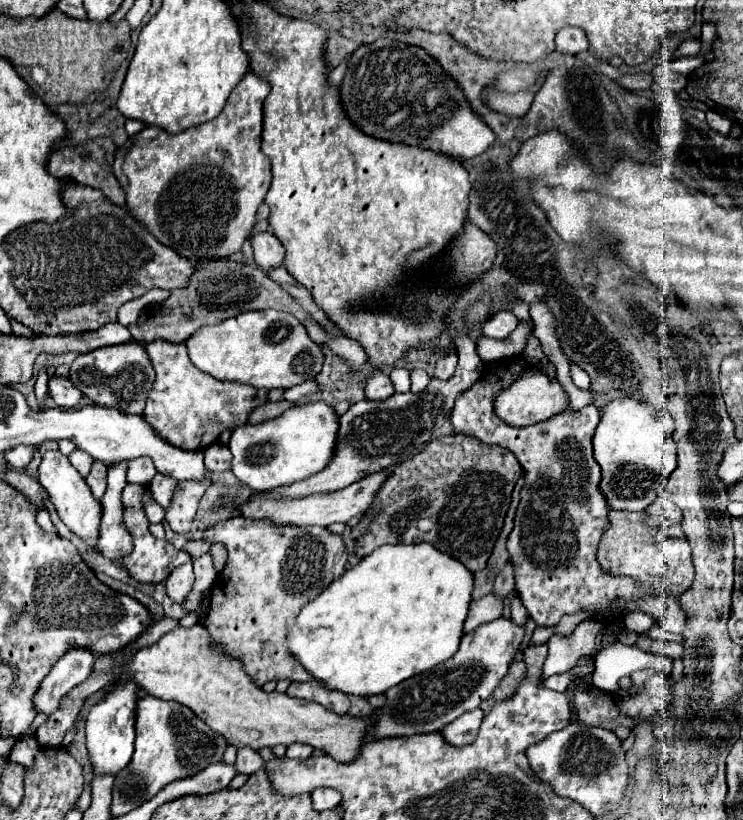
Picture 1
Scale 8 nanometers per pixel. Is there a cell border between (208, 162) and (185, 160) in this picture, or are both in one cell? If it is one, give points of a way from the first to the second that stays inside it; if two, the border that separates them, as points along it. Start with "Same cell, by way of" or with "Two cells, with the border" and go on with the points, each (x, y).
Same cell, by way of (196, 161)

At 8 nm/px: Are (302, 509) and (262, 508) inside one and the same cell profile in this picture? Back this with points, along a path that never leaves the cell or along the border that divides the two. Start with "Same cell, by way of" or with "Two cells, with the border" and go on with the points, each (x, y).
Same cell, by way of (282, 510)

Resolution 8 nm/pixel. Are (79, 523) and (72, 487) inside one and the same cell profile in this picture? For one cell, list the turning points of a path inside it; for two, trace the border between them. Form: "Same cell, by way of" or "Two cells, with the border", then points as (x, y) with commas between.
Same cell, by way of (72, 506)

